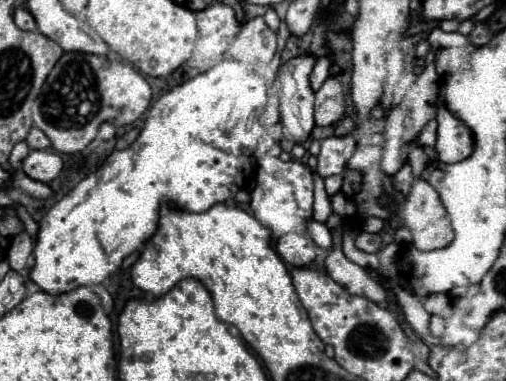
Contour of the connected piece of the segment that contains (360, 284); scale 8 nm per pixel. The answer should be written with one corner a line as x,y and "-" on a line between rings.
335,247
327,259
325,259
325,269
327,273
333,277
333,281
339,281
339,285
343,285
351,295
359,295
359,297
367,297
371,301
375,301
381,307
387,307
387,293
385,289
359,265
351,263
343,251
339,247

